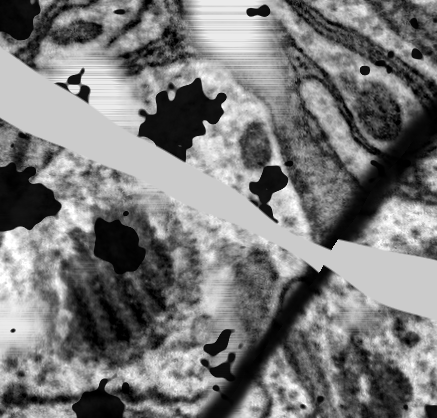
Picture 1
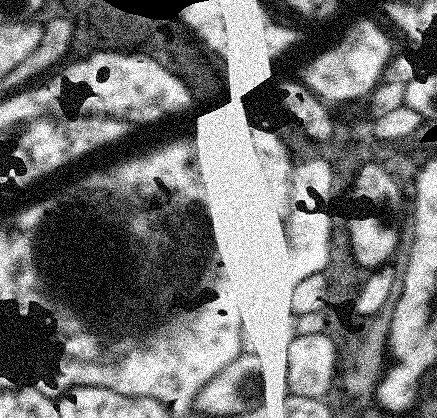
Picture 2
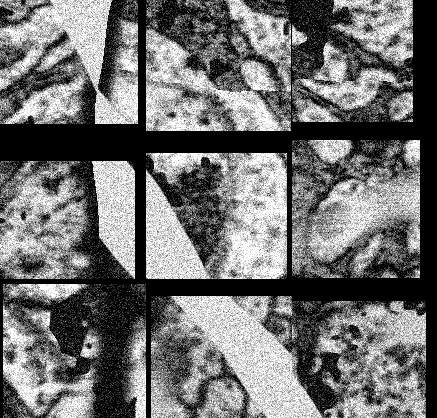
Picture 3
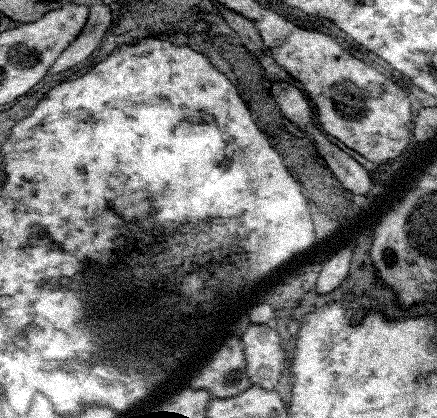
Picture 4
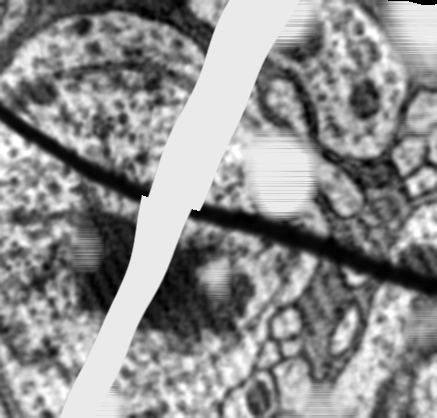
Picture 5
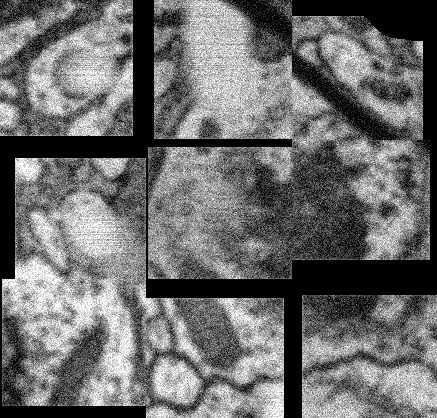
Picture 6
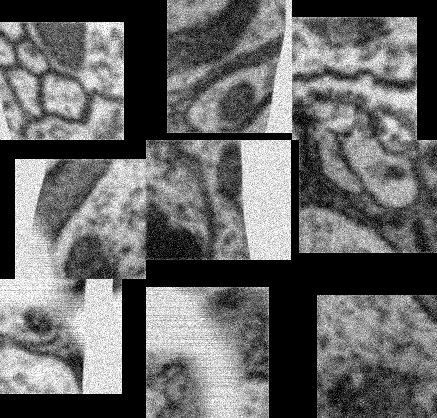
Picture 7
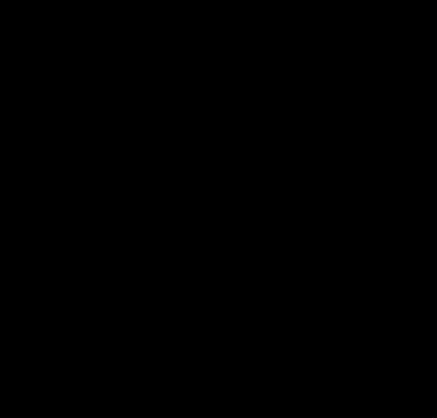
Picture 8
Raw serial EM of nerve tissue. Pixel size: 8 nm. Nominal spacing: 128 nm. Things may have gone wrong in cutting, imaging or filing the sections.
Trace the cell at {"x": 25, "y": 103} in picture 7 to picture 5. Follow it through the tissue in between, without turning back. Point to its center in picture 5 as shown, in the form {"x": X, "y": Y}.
{"x": 295, "y": 390}

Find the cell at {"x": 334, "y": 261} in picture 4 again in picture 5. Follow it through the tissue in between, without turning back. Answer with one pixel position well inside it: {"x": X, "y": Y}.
{"x": 346, "y": 334}

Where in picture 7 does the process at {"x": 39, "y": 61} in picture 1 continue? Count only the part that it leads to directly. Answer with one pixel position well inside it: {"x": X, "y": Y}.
{"x": 388, "y": 176}

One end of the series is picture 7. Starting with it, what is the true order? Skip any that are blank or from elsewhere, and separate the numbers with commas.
7, 1, 6, 3, 4, 2, 5

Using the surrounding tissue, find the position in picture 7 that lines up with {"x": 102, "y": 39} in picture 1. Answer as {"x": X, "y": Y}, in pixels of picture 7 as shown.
{"x": 380, "y": 173}

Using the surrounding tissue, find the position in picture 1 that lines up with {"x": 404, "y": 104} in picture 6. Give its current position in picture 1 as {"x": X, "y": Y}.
{"x": 44, "y": 44}

